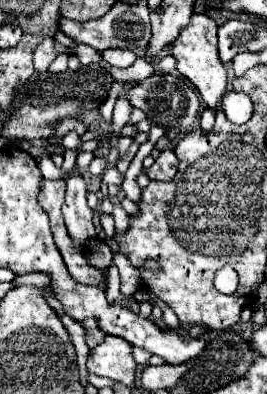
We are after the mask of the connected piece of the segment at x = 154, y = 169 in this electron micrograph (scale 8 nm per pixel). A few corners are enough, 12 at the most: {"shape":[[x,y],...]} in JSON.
{"shape":[[170,149],[162,151],[146,173],[150,179],[168,182],[178,163]]}

